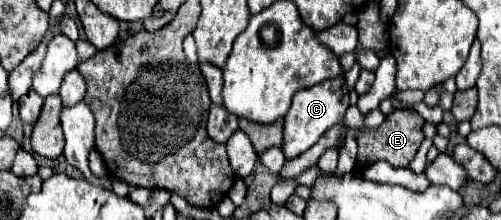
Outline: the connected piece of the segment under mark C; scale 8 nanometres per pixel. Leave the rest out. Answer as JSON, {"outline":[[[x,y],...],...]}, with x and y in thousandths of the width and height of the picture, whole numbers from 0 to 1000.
{"outline":[[[675,345],[667,364],[651,364],[639,373],[635,391],[619,391],[611,409],[595,409],[595,427],[587,427],[583,482],[567,527],[567,709],[571,727],[591,718],[595,700],[611,691],[619,664],[627,664],[635,645],[635,627],[659,591],[659,573],[671,573],[675,555],[683,555],[687,509],[695,491],[695,400],[687,382],[687,355]]]}

